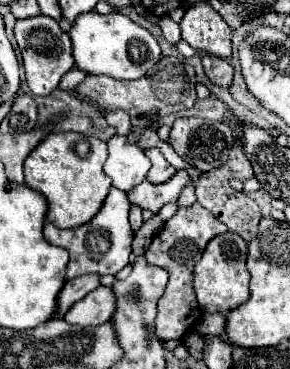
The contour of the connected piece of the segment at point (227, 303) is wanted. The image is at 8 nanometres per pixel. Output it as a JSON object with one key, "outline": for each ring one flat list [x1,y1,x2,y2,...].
{"outline":[[225,232,221,236,215,236,207,244,201,260,195,264,195,292,201,310,211,314,213,312,227,314,251,298,249,272,245,262,247,262,247,242,235,232]]}

